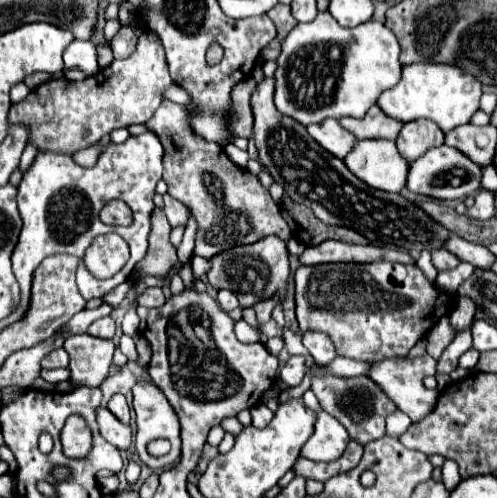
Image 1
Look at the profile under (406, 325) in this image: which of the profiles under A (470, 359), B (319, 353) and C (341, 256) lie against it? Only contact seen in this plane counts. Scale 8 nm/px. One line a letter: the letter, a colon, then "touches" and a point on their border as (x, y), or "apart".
A: apart
B: touches (327, 336)
C: touches (359, 262)

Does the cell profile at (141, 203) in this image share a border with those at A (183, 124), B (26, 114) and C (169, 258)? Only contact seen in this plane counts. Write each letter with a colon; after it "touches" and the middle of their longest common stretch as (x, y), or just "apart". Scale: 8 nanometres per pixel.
A: touches (162, 150)
B: touches (55, 152)
C: touches (147, 243)

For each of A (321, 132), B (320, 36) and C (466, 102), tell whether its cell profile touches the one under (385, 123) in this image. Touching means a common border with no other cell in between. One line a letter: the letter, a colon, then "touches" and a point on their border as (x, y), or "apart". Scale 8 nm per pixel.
A: touches (346, 129)
B: touches (357, 117)
C: touches (387, 115)

